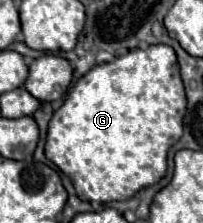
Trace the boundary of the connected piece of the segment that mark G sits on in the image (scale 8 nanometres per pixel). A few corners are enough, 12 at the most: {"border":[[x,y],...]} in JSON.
{"border":[[164,44],[94,66],[48,124],[80,200],[164,178],[186,94]]}

